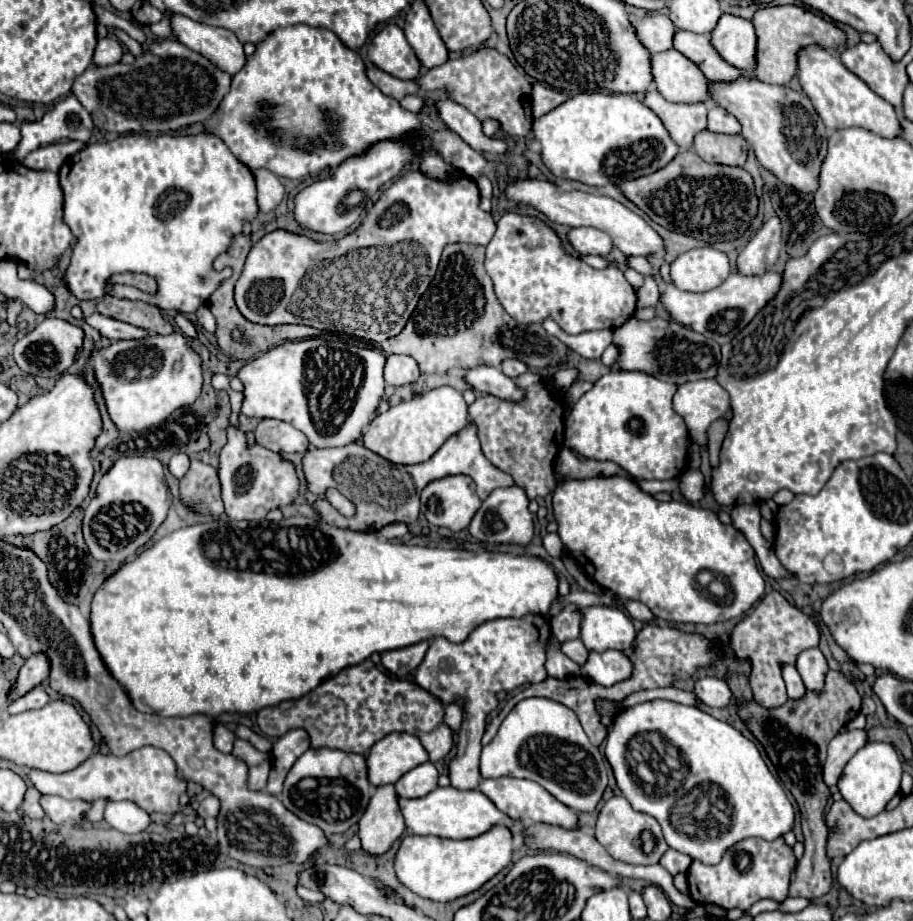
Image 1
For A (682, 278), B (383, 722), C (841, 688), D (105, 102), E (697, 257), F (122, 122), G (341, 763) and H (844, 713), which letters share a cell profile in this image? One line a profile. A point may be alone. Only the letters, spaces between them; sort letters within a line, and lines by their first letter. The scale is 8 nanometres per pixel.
A E
B
C H
D F
G

